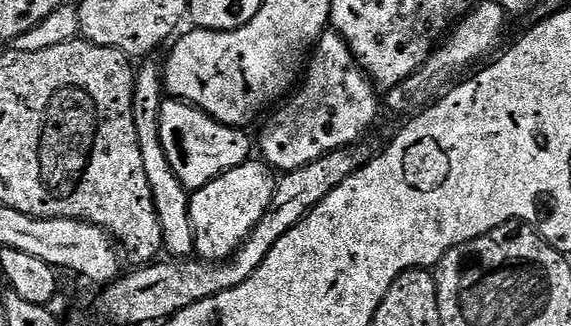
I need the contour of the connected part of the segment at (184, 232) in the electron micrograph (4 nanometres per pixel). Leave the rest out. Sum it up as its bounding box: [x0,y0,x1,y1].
[133,61,197,257]

